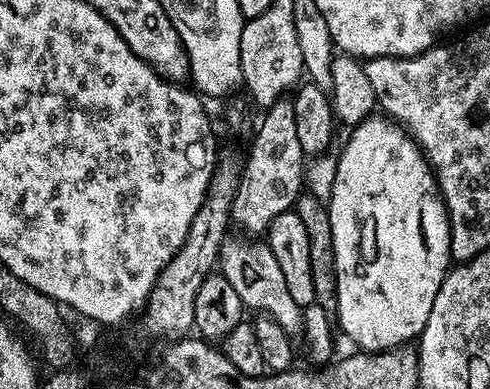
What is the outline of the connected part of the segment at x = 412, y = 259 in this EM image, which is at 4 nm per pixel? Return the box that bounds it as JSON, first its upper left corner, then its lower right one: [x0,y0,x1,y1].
[326,116,453,352]

